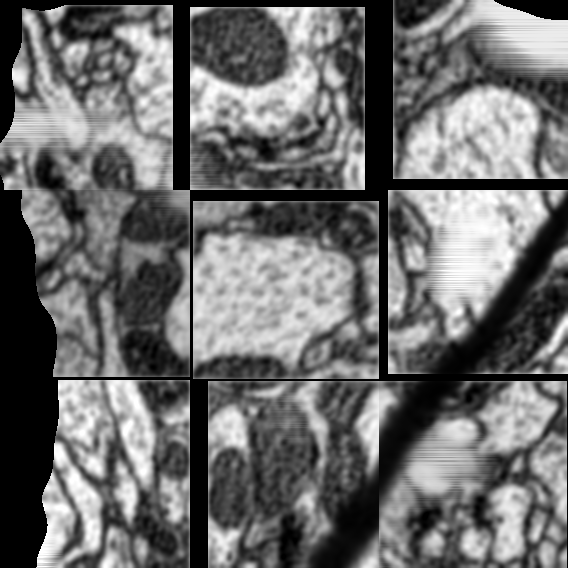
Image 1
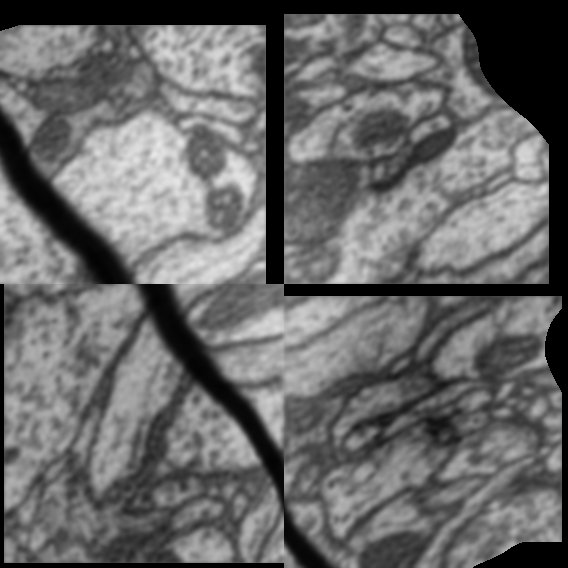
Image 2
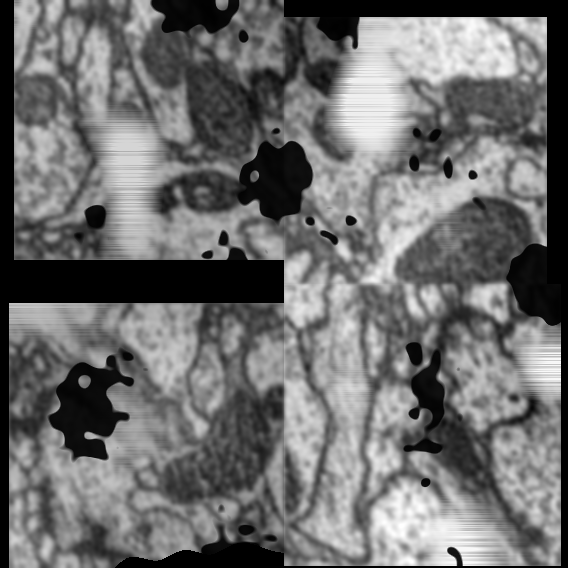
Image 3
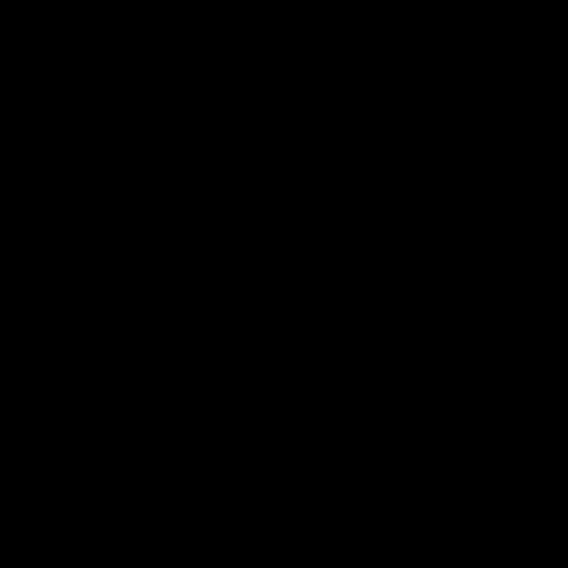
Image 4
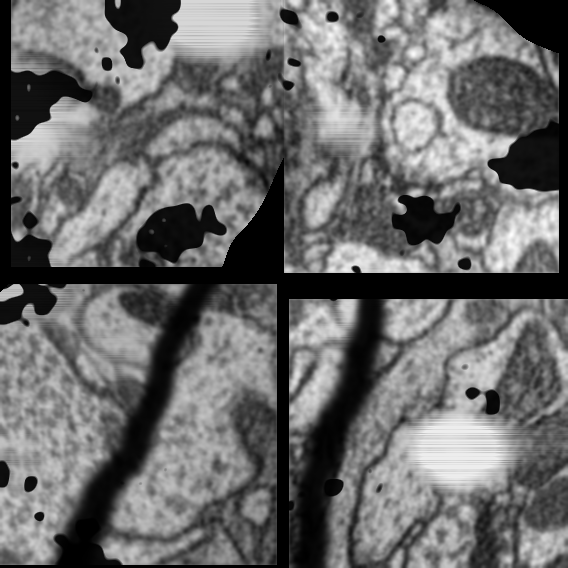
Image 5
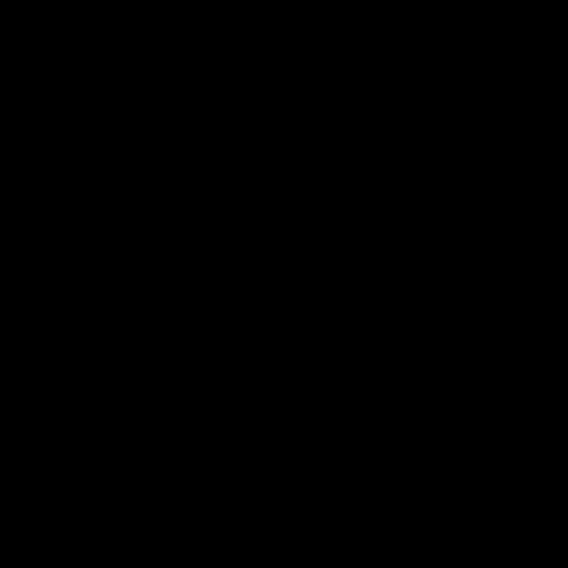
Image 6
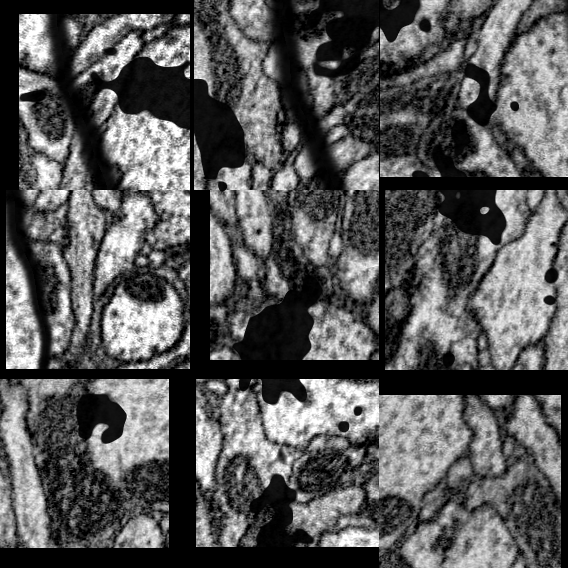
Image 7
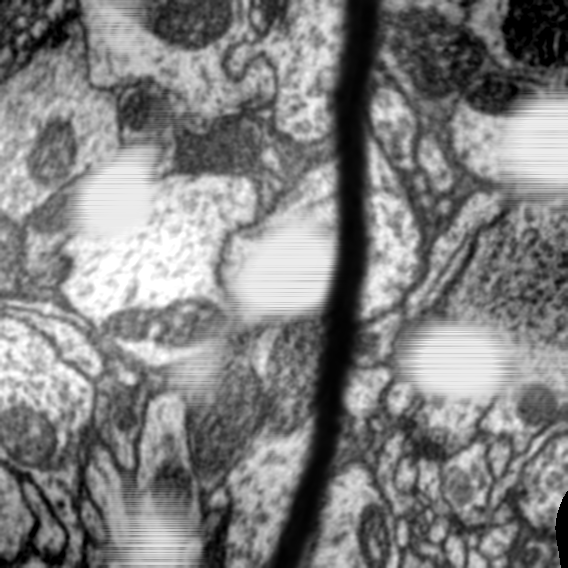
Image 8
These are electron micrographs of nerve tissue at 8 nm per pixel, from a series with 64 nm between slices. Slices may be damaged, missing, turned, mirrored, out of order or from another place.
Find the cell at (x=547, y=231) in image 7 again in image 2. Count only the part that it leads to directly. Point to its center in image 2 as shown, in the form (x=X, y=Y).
(x=469, y=231)

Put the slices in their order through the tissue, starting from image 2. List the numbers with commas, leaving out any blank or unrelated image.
2, 8, 3, 5, 1, 7

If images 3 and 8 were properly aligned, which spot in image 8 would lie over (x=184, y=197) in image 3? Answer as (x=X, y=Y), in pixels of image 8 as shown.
(x=160, y=319)

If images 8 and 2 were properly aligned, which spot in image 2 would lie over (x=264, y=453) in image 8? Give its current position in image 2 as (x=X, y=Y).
(x=357, y=227)

